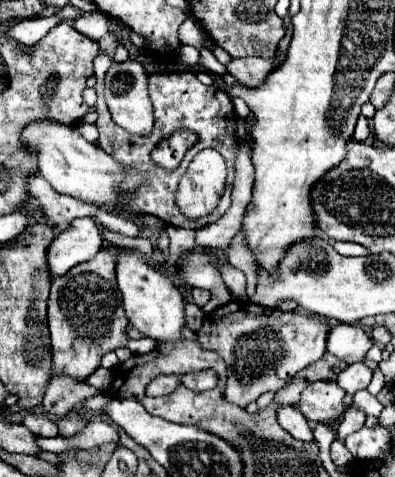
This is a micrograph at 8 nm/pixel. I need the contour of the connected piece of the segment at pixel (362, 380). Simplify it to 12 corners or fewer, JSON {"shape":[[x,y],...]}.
{"shape":[[354,362],[336,382],[348,394],[368,388],[372,370]]}

